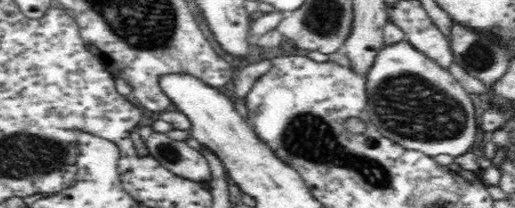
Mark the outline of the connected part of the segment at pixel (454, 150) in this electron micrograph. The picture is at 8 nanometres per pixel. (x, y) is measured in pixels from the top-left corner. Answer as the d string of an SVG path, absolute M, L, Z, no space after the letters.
M405 40L384 46L376 55L373 67L365 77L367 88L367 111L369 126L383 140L390 140L407 151L420 151L430 158L456 158L474 148L478 122L470 93L445 68L439 67L434 60L426 58L414 50Z

